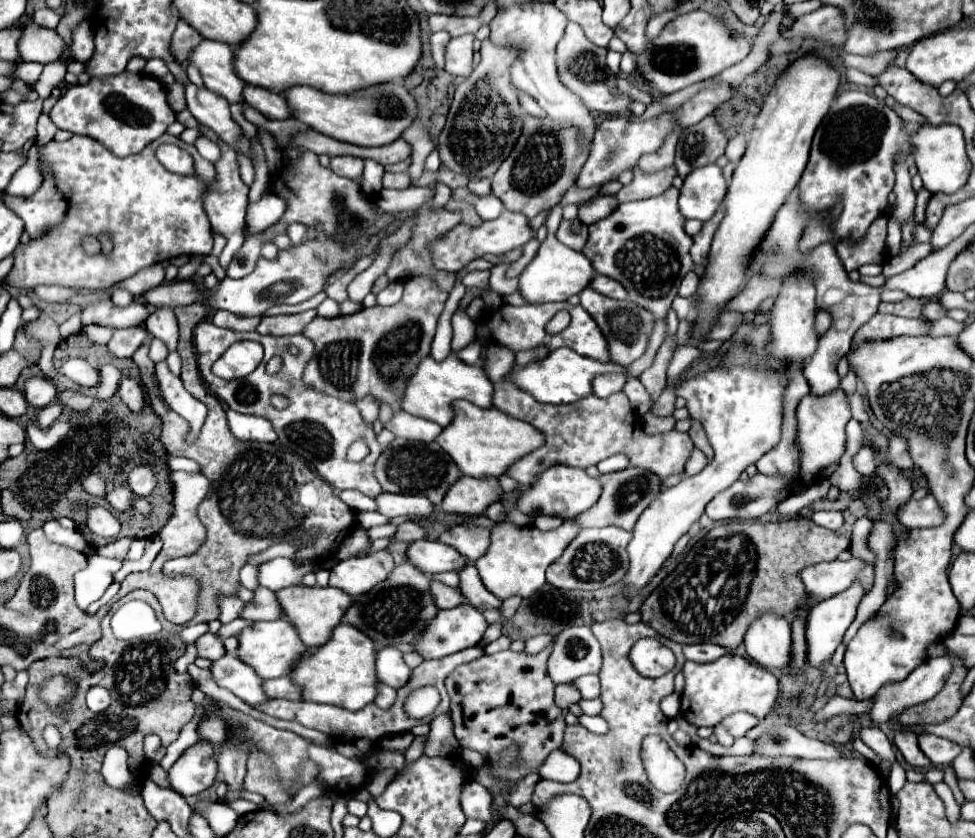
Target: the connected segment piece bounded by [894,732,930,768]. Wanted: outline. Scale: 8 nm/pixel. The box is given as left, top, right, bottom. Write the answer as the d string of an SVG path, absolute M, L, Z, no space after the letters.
M898 732L894 738L894 744L898 746L898 750L904 754L906 762L912 766L930 766L930 760L926 758L926 754L922 754L920 746L918 746L918 736L912 732Z

